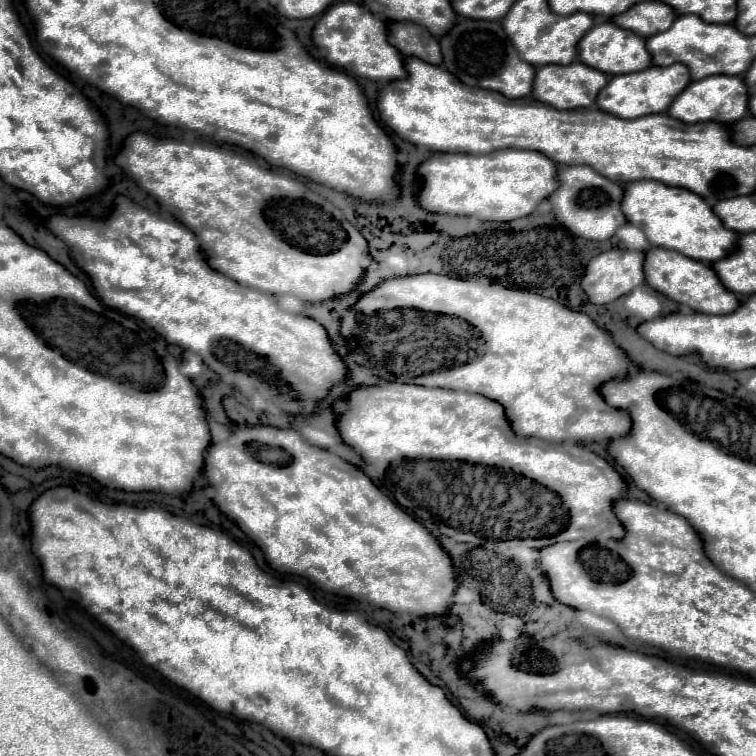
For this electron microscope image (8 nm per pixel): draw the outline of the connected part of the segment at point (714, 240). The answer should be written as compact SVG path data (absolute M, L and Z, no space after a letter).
M637 180L625 186L625 200L621 210L629 224L639 226L651 246L677 250L699 262L717 262L737 248L737 234L729 232L721 220L717 220L711 206L705 200L685 188L671 188L657 180Z

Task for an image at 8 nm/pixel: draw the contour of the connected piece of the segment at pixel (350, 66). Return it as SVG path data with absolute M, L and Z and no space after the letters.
M341 2L333 4L323 12L319 22L313 28L313 44L323 50L327 64L343 68L351 75L377 80L377 82L391 82L397 78L405 78L403 56L387 42L387 24L371 12L365 12L359 4Z

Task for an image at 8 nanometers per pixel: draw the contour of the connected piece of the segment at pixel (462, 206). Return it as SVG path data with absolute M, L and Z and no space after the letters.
M509 148L483 156L437 152L421 162L417 172L423 178L423 186L415 202L425 212L475 216L491 222L509 222L531 214L557 188L555 164L547 156L531 150Z

